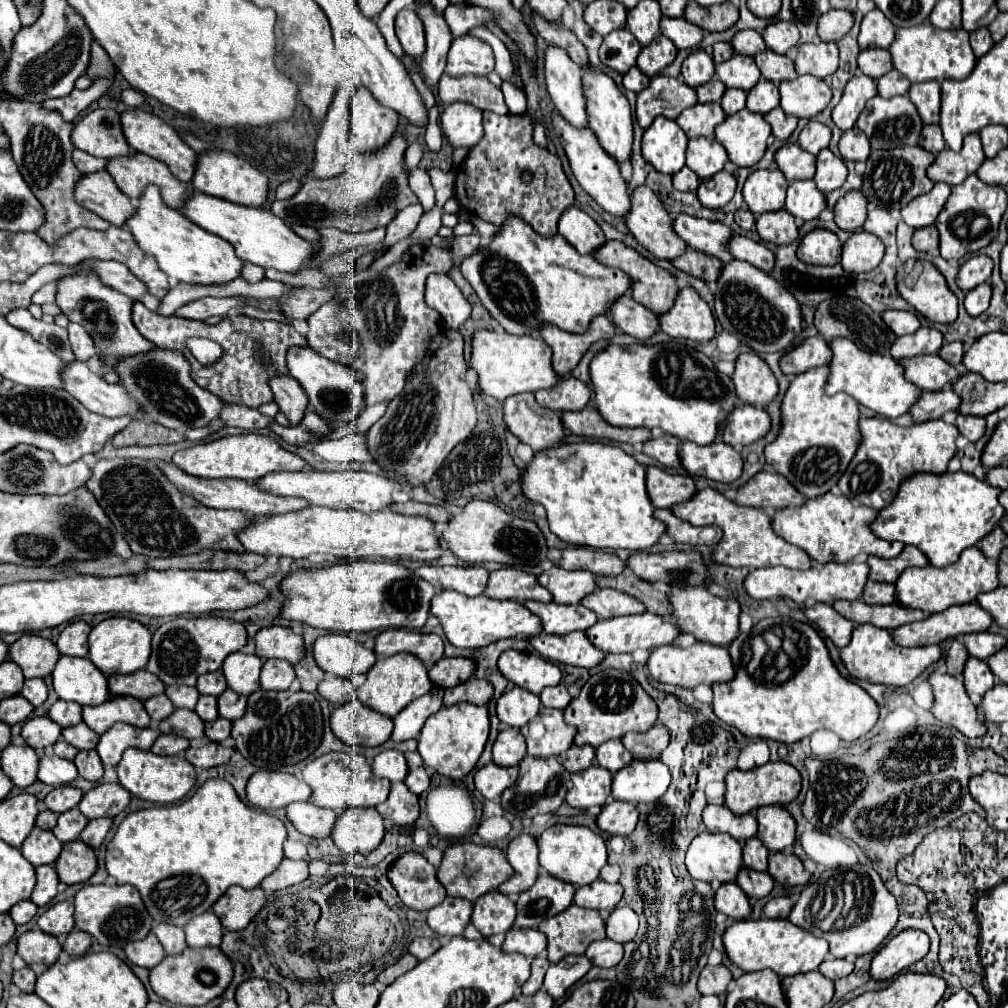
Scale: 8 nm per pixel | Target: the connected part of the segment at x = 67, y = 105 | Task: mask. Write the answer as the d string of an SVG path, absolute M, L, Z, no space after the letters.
M93 79L93 85L85 91L79 91L79 89L73 89L67 97L61 97L61 99L47 99L43 103L45 109L53 109L53 111L59 111L61 117L65 121L73 121L83 109L87 109L93 101L97 101L109 87L111 87L113 79Z

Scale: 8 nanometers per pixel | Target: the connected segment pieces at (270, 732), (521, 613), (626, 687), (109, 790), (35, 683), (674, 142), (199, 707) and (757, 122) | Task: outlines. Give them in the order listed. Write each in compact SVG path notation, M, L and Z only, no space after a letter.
M255 691L247 699L247 711L241 719L233 721L231 737L235 739L235 749L255 767L259 769L269 769L269 771L279 771L285 765L295 765L303 759L307 759L321 743L323 737L323 715L319 701L315 695L305 693L305 691Z
M441 591L439 595L435 595L431 603L431 615L439 617L449 643L461 649L481 649L499 639L509 639L509 637L519 637L519 635L523 635L525 639L531 639L543 631L541 619L533 615L523 603L509 601L509 599L495 601L485 595L465 597L457 591L455 593Z
M603 669L583 685L579 697L565 709L565 723L577 727L575 745L599 747L609 739L621 739L629 731L647 731L657 721L657 703L627 671Z
M119 783L113 785L97 785L89 793L83 795L79 809L85 813L87 819L97 817L115 817L129 805L129 791L123 789Z
M27 679L23 689L21 689L21 695L33 705L33 707L39 707L45 699L47 699L47 685L43 679Z
M657 117L643 135L643 157L661 173L673 175L685 167L687 135L683 129L665 117Z
M199 697L197 705L195 705L195 713L203 719L203 721L213 721L219 717L217 713L217 699L215 697Z
M749 109L727 115L725 121L715 127L715 139L727 149L729 161L737 167L757 165L767 149L769 135L771 127L763 115L751 113Z

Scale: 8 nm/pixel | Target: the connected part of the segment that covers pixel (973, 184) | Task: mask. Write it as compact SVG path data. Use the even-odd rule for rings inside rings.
M969 175L961 185L953 187L951 197L947 199L943 211L935 219L939 231L939 249L943 259L961 259L967 253L975 253L987 247L999 231L1001 217L1007 209L1007 195L1003 187L987 185L977 175Z

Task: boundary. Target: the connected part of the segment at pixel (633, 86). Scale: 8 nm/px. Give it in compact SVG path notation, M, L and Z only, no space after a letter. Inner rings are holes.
M633 67L629 73L623 75L623 87L629 89L629 91L639 93L639 91L643 91L647 85L649 85L649 77L647 77L645 73L641 73L637 67Z

